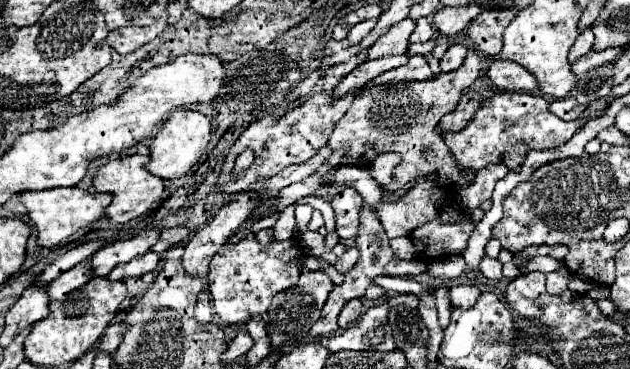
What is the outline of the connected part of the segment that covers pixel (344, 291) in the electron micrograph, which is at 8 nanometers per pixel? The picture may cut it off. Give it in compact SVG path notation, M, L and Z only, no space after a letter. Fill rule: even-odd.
M362 208L362 220L360 220L360 232L356 236L356 246L360 250L360 258L358 264L344 276L344 282L340 286L334 286L334 290L330 292L324 308L322 308L322 316L318 318L318 322L310 328L310 336L318 338L318 336L332 336L338 332L338 324L336 318L342 310L342 306L346 302L350 302L352 298L362 298L366 288L370 284L374 284L374 280L378 276L418 276L422 272L426 272L426 264L422 260L400 260L398 256L394 256L390 244L388 244L388 236L382 228L382 224L378 224L378 218L374 216L374 212L370 212L370 208Z

